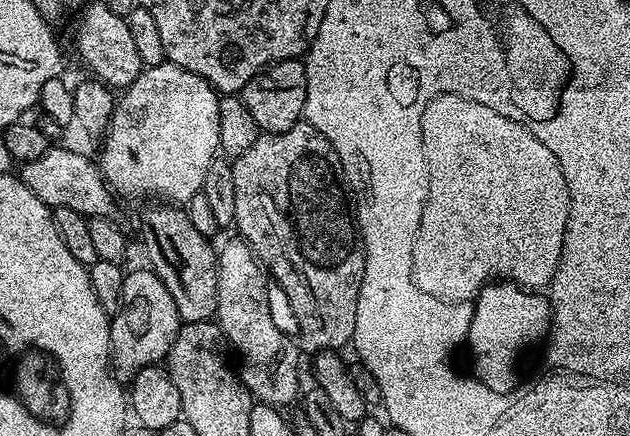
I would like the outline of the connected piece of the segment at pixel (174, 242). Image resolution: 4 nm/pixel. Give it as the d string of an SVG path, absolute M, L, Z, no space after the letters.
M153 206L145 216L145 252L149 255L148 267L171 290L171 298L175 298L175 310L179 318L187 324L213 320L217 315L217 253L210 237L199 234L195 226L191 226L188 211L181 206Z

